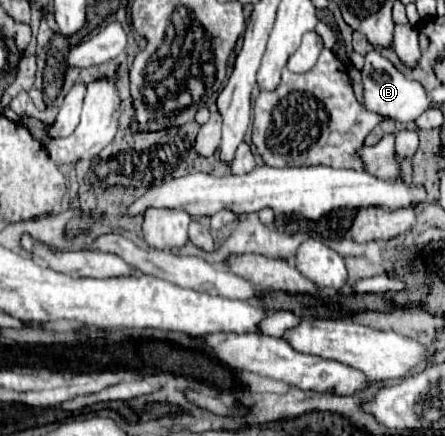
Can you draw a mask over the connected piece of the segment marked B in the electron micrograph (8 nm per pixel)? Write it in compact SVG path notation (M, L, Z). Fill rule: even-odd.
M371 50L367 56L365 56L365 66L361 70L361 76L363 76L363 88L365 88L365 108L369 112L375 112L375 114L381 114L381 116L387 116L387 118L393 118L397 122L413 122L417 120L425 110L429 110L429 98L427 98L427 92L425 88L415 82L415 80L407 80L387 58L383 58L377 50Z

